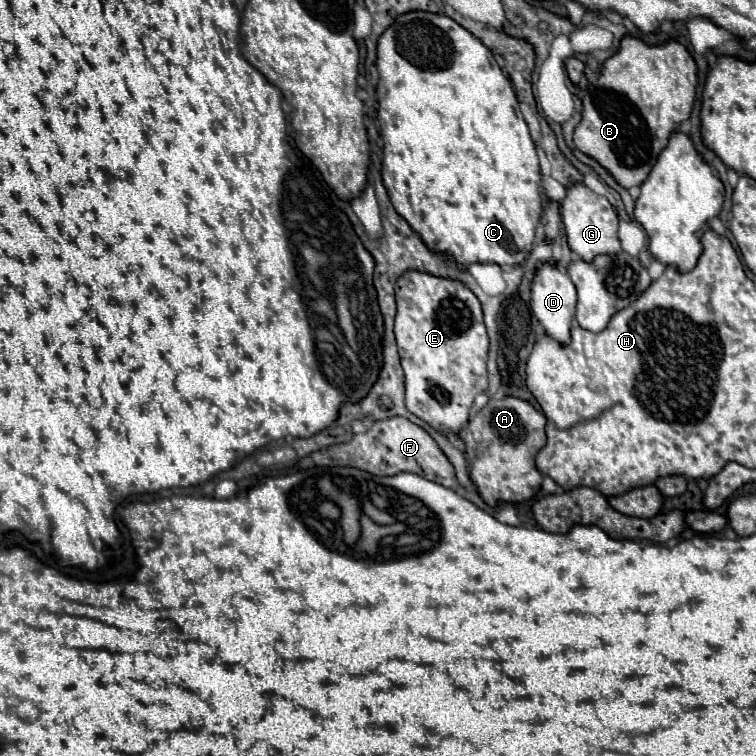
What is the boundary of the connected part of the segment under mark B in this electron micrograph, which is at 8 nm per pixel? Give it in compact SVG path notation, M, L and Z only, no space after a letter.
M626 35L620 43L618 53L604 63L594 87L590 87L584 95L584 111L582 121L574 131L574 145L578 151L598 161L620 187L638 187L650 175L658 155L668 145L670 135L676 133L680 125L690 117L694 97L696 63L682 43L670 41L664 47L648 47L644 41Z

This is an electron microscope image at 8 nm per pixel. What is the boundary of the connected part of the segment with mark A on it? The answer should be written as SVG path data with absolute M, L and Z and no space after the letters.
M504 397L504 399L490 399L464 427L462 431L462 441L466 443L466 449L472 457L472 465L470 465L470 479L474 481L474 485L478 487L480 497L490 505L496 507L498 503L518 503L518 501L526 501L532 499L542 485L542 473L536 469L534 465L534 457L536 453L544 447L546 443L546 417L536 411L528 401L518 399L518 397Z

